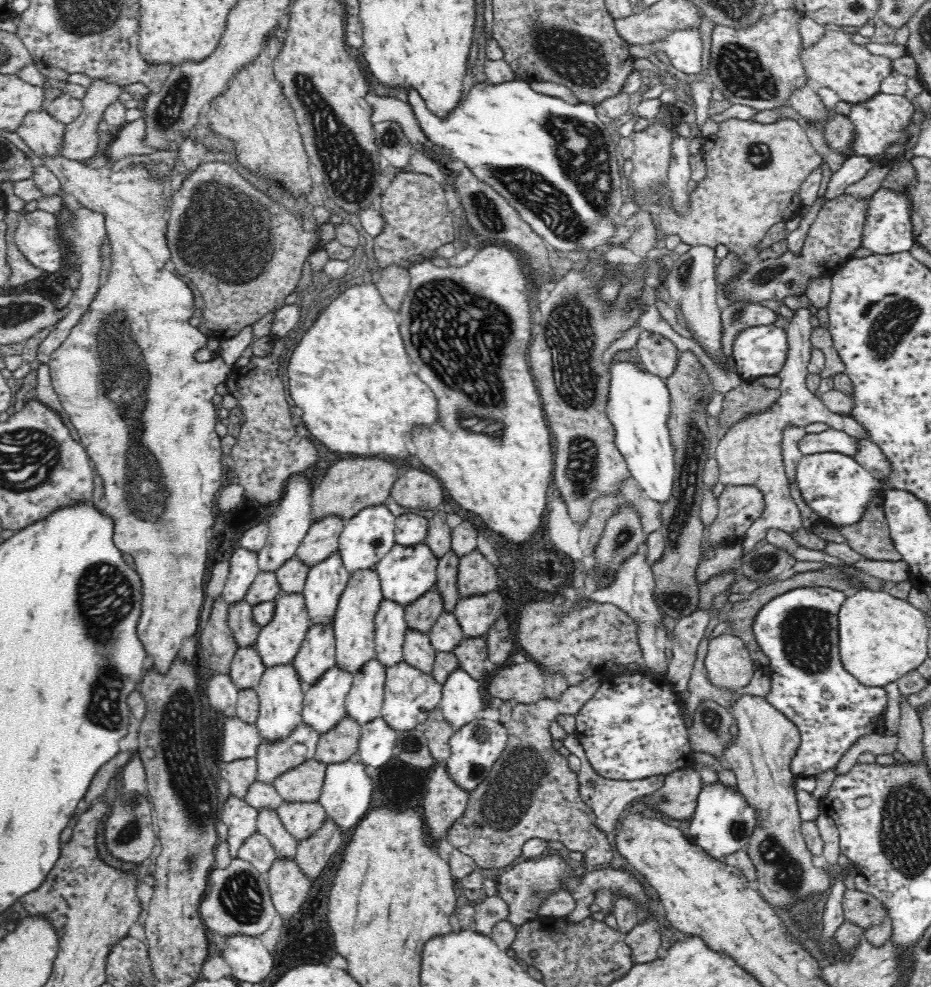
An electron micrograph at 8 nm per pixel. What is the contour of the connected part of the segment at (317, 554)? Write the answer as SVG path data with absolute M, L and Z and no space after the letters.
M335 516L311 524L299 546L296 559L304 564L304 567L308 567L308 570L328 561L338 551L344 525L345 522Z

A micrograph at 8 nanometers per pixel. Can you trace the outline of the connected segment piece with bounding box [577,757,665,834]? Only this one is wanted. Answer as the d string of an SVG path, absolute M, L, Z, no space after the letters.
M586 757L582 760L582 772L577 775L577 779L578 794L581 802L583 802L594 815L593 826L604 834L612 834L612 832L616 830L616 816L620 816L620 812L630 806L637 798L654 794L656 790L660 790L660 788L664 786L665 776L650 776L650 778L630 781L607 779L592 767L590 761L588 761L588 757Z

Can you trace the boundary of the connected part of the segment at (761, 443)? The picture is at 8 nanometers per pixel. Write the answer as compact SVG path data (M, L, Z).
M806 310L794 311L794 316L785 327L788 335L787 362L779 372L781 383L779 397L774 404L768 405L759 411L748 413L740 417L735 423L726 428L726 434L716 444L714 456L718 461L719 473L717 480L724 485L749 484L756 485L764 493L765 508L760 518L746 531L742 543L742 558L757 550L758 542L766 539L766 534L772 529L781 530L788 534L796 534L804 528L799 504L796 503L791 493L791 484L786 472L786 464L782 456L782 442L784 442L784 430L794 428L806 428L816 422L824 422L831 428L842 430L857 439L870 440L872 435L864 423L856 420L856 417L847 414L832 412L821 400L821 397L812 393L806 386L806 376L809 370L808 363L811 360L810 344L810 316Z

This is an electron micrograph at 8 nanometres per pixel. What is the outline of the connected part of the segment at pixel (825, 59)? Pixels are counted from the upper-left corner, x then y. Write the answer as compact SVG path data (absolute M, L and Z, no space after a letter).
M834 26L823 27L825 32L820 40L802 52L811 83L836 92L840 101L852 103L852 106L868 103L880 95L881 86L893 72L893 61L873 55L865 45L855 44L848 34L838 32Z

